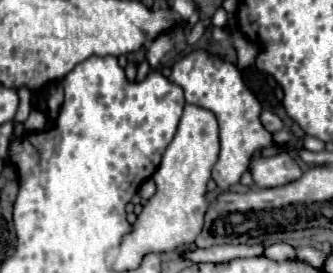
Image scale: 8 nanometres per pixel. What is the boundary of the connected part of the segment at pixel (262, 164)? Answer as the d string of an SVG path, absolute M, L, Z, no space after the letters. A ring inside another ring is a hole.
M286 152L268 156L268 158L254 158L250 162L250 170L252 170L254 184L258 188L282 186L282 184L294 182L294 180L298 180L298 176L302 176L302 170L300 170L298 162L294 160L294 156L286 154Z

